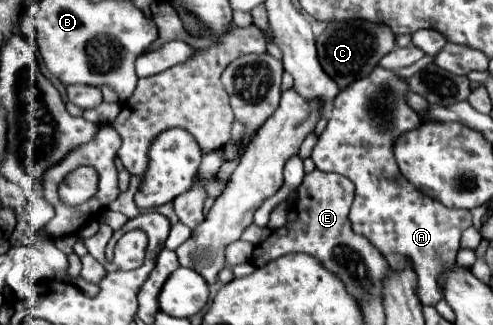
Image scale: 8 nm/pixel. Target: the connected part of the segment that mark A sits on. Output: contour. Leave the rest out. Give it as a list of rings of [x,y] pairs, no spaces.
[[[376,67],[368,77],[350,83],[350,87],[342,89],[336,95],[332,115],[312,151],[312,159],[320,171],[340,173],[356,185],[356,199],[350,209],[352,229],[364,235],[386,257],[386,261],[394,269],[404,267],[404,259],[410,257],[414,271],[418,273],[418,297],[424,305],[434,307],[438,301],[442,301],[442,291],[436,283],[436,277],[444,271],[444,267],[450,267],[456,261],[456,255],[460,251],[462,231],[472,225],[472,217],[470,217],[470,211],[466,209],[448,209],[436,199],[422,195],[398,171],[398,163],[394,159],[396,139],[402,137],[406,131],[418,129],[422,125],[422,119],[418,119],[418,113],[406,103],[408,93],[410,93],[408,81],[394,71],[386,71],[384,67]]]

